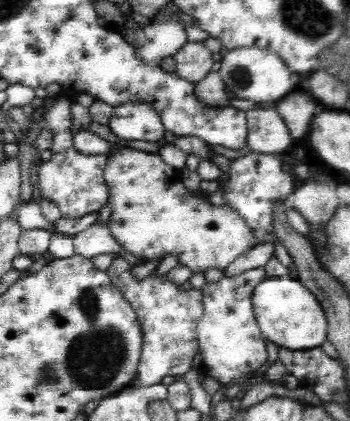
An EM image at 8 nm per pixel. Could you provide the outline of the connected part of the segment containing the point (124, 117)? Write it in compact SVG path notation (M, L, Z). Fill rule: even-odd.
M138 99L115 106L108 125L122 140L154 142L166 131L153 104Z

